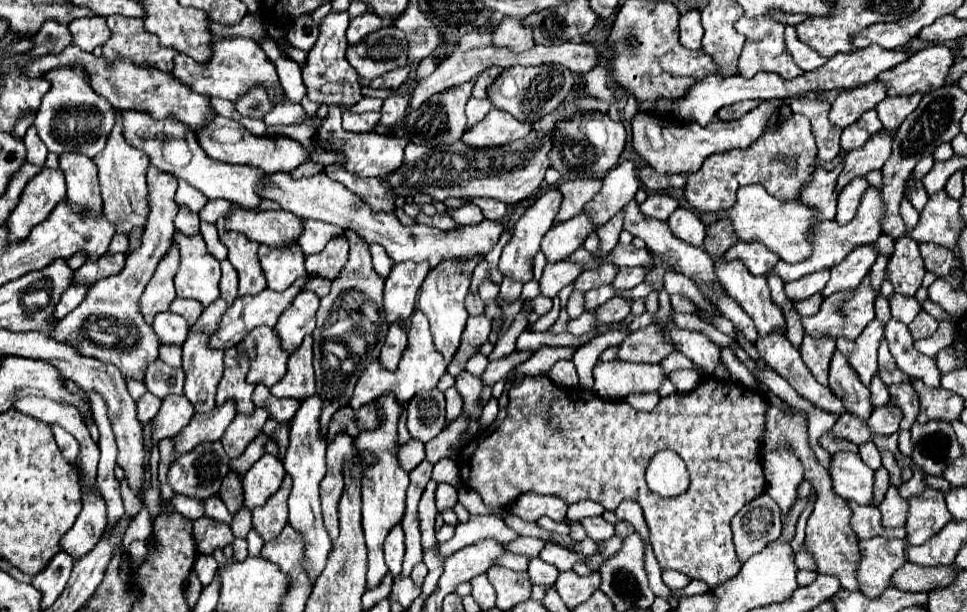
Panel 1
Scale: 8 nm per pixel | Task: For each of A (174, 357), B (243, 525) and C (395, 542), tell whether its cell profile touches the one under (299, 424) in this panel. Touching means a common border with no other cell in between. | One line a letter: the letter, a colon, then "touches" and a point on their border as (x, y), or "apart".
A: apart
B: apart
C: apart

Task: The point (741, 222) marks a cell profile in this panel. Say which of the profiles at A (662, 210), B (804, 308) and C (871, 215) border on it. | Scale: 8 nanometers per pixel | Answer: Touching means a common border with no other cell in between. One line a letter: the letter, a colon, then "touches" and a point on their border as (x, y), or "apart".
A: apart
B: apart
C: touches (808, 255)

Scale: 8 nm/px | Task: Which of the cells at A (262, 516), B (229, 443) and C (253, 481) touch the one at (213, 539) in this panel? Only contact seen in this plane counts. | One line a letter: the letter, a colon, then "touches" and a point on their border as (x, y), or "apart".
A: apart
B: apart
C: apart

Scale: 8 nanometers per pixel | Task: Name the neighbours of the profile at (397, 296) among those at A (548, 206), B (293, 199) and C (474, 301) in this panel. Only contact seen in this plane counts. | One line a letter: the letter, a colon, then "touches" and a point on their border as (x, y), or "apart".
A: apart
B: touches (414, 262)
C: apart

